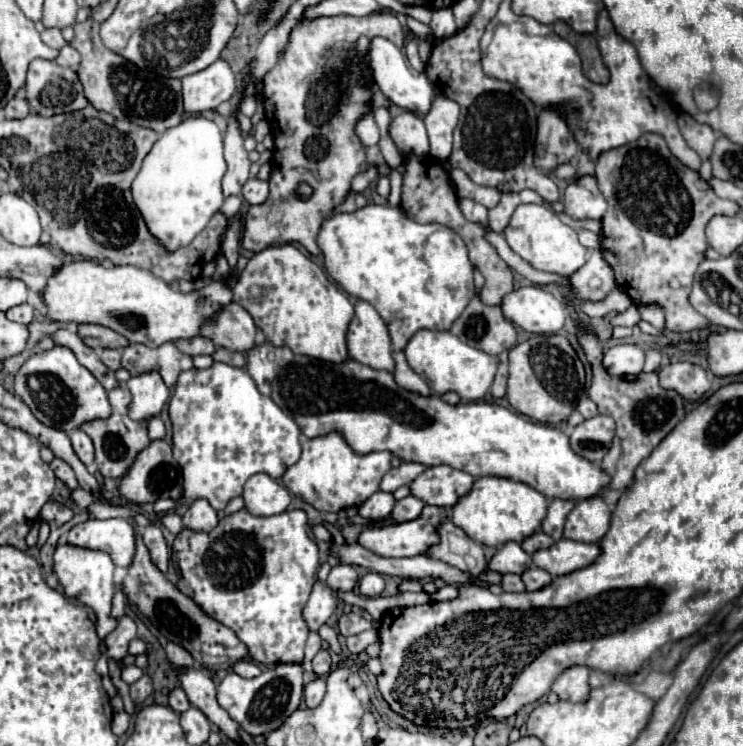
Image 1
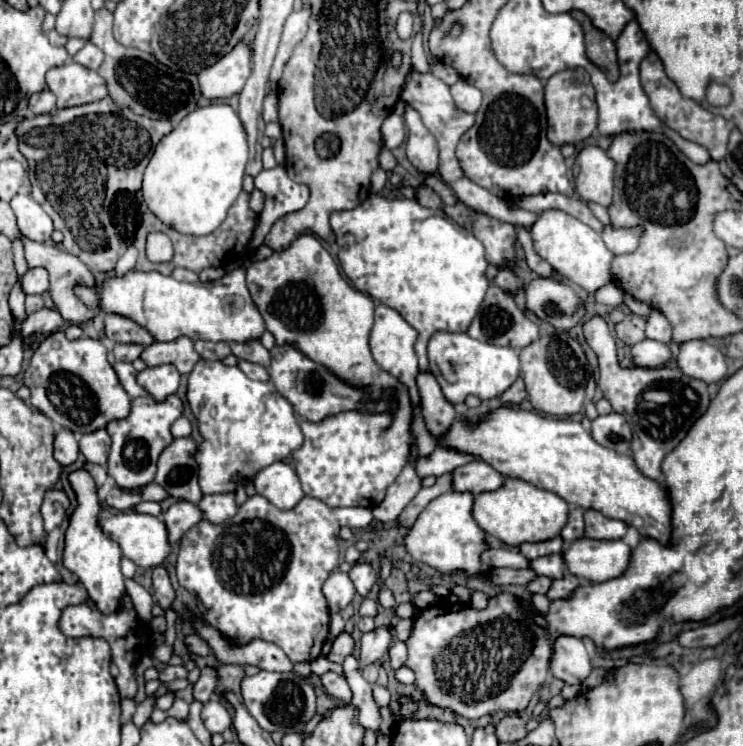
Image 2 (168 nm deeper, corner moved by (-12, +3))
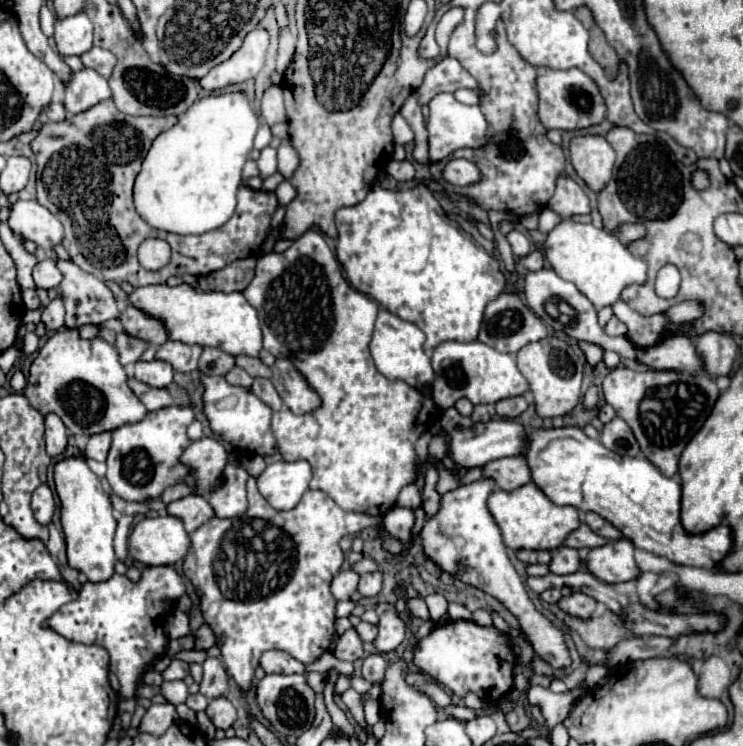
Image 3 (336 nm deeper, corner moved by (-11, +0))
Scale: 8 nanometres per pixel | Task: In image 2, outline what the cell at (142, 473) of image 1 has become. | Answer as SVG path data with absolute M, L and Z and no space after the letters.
M190 437L174 439L172 445L164 449L158 461L156 483L162 485L170 497L198 503L202 499L202 491L198 485L198 465L194 455L198 451L198 443Z

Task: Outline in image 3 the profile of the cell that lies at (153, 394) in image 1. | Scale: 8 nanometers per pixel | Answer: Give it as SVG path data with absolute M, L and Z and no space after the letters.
M151 360L135 364L135 378L153 388L167 388L173 384L173 368L167 362Z

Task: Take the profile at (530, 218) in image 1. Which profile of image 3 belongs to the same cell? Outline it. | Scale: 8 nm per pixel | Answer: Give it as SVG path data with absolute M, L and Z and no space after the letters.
M561 220L545 238L543 254L549 266L567 282L573 282L581 294L585 294L595 308L611 306L619 300L621 290L627 284L643 284L647 276L647 264L633 256L615 236L593 224L581 224L573 220Z

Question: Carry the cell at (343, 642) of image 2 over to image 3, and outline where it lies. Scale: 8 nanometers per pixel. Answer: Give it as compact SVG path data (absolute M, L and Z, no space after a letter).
M349 628L343 636L339 636L333 654L339 660L349 660L349 662L355 662L357 658L363 656L363 642L361 642L359 634L355 632L355 628Z

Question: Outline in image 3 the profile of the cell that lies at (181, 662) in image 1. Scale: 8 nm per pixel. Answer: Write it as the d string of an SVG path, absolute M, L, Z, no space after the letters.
M203 624L195 632L195 650L209 650L213 644L215 644L213 632L211 632L211 628L207 628L207 624Z

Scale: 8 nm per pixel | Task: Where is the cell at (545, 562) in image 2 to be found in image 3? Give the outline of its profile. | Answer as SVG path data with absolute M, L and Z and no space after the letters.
M567 546L559 548L559 550L553 554L553 560L551 560L551 564L549 564L549 570L551 570L553 574L559 574L559 576L581 570L579 550L567 548Z

